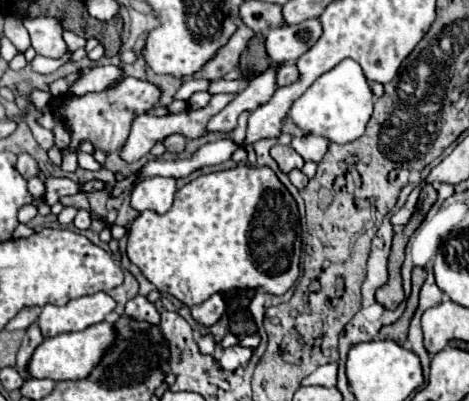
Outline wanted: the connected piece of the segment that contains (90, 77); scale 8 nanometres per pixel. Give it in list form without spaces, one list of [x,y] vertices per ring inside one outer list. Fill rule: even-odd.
[[[103,66],[103,68],[89,68],[85,74],[79,78],[77,84],[71,86],[71,92],[77,96],[89,94],[89,92],[103,92],[107,86],[121,78],[121,68],[117,66]]]

